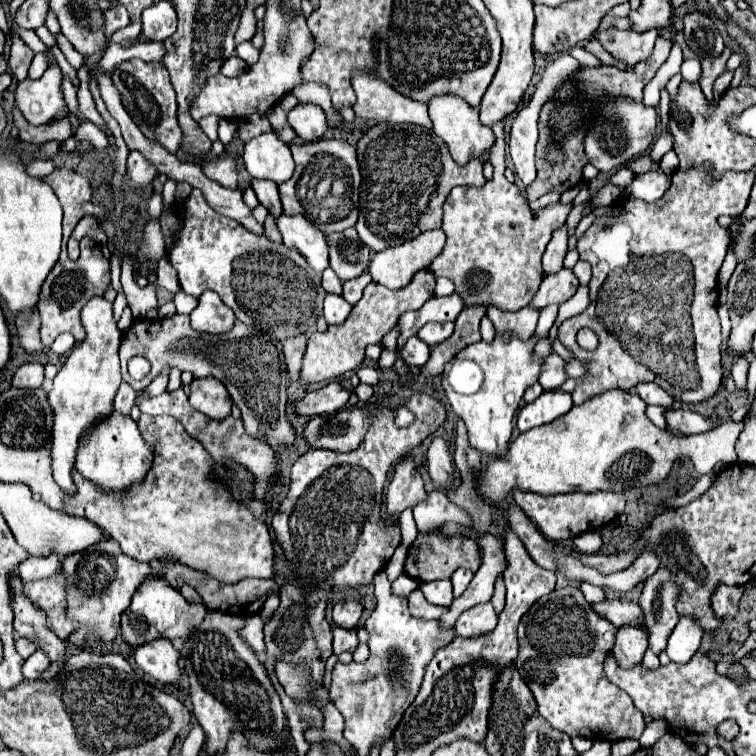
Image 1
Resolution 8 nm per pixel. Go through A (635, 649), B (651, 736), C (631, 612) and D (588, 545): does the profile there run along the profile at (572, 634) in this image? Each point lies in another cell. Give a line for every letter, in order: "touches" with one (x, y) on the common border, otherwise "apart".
A: touches (615, 640)
B: touches (642, 731)
C: touches (604, 617)
D: apart

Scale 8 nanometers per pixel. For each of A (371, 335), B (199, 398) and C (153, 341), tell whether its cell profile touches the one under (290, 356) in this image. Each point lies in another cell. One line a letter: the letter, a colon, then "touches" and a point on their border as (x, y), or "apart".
A: touches (302, 357)
B: apart
C: touches (284, 363)

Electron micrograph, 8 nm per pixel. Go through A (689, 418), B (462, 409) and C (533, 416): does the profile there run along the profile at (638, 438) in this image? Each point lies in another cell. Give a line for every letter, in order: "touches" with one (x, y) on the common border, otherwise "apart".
A: touches (691, 434)
B: touches (503, 454)
C: touches (560, 415)

